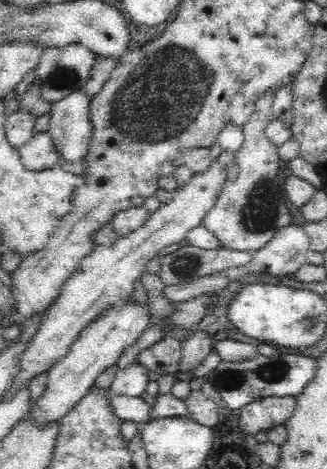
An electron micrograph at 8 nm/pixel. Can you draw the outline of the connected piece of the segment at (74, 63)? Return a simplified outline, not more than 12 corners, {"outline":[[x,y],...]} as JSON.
{"outline":[[79,43],[42,49],[42,101],[83,90],[95,54]]}

